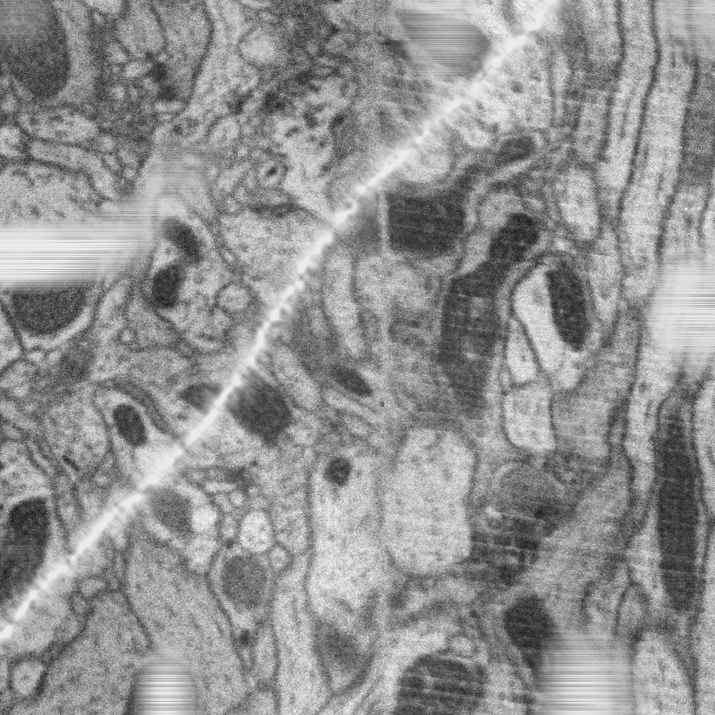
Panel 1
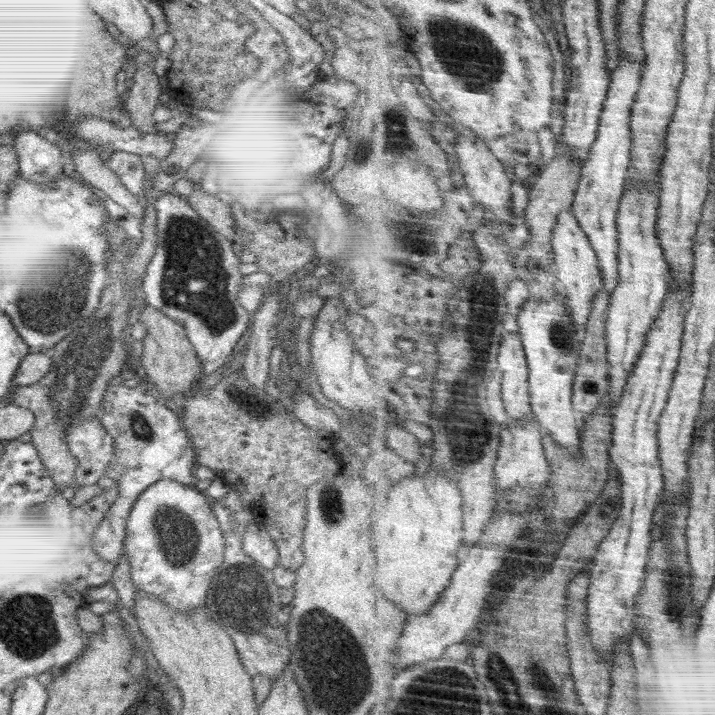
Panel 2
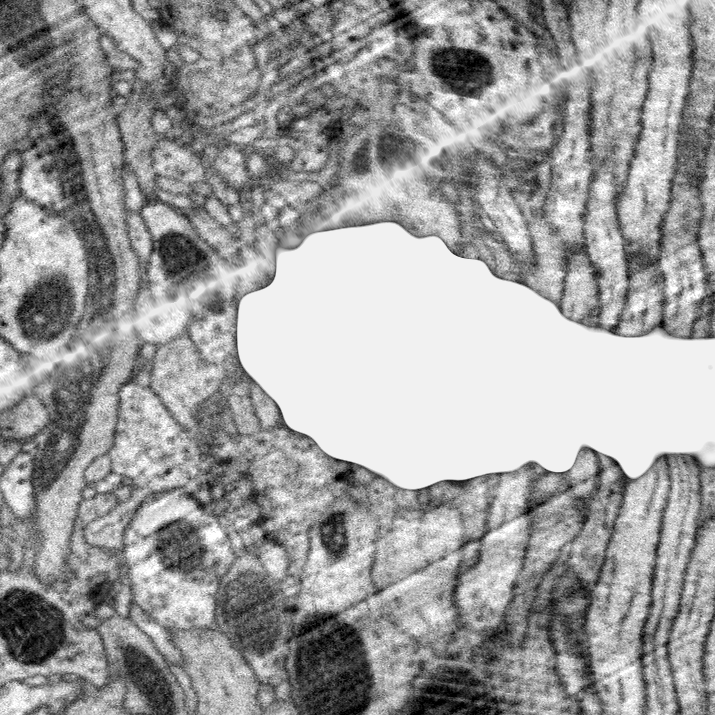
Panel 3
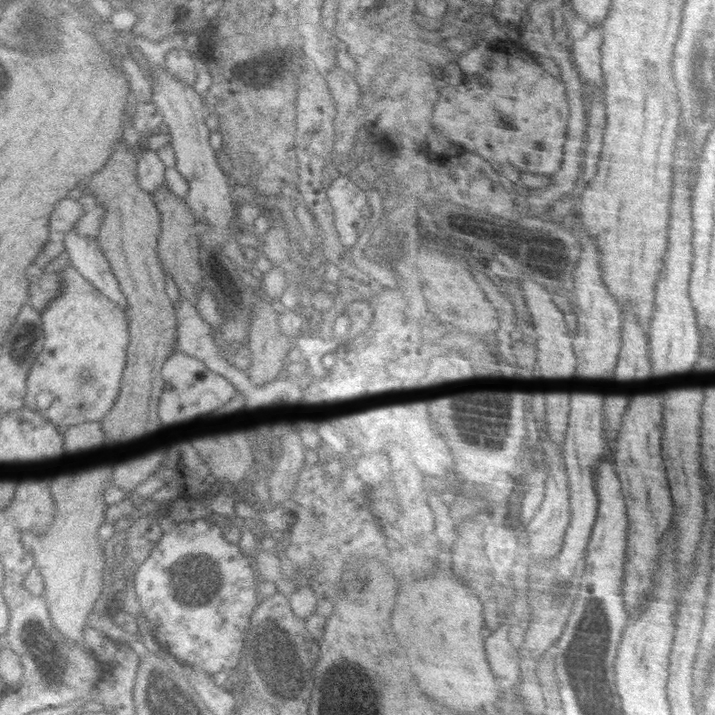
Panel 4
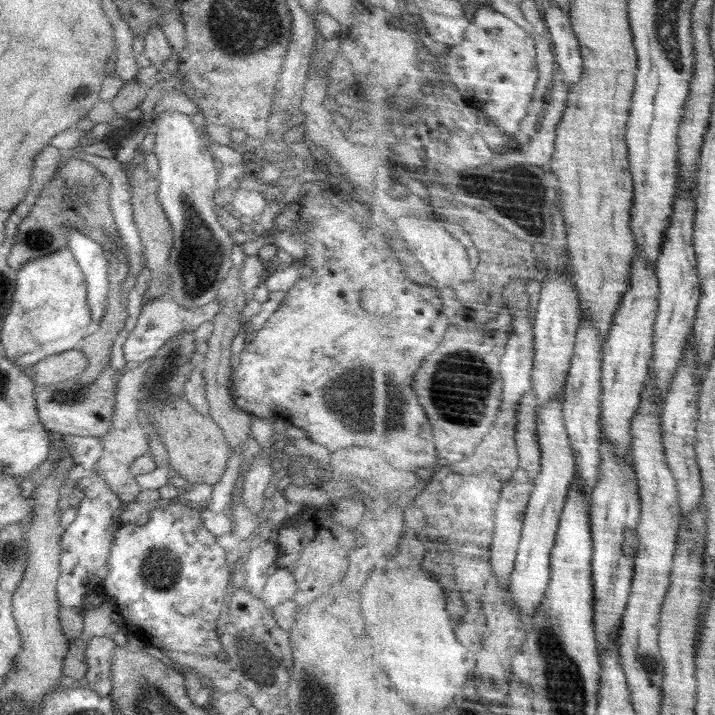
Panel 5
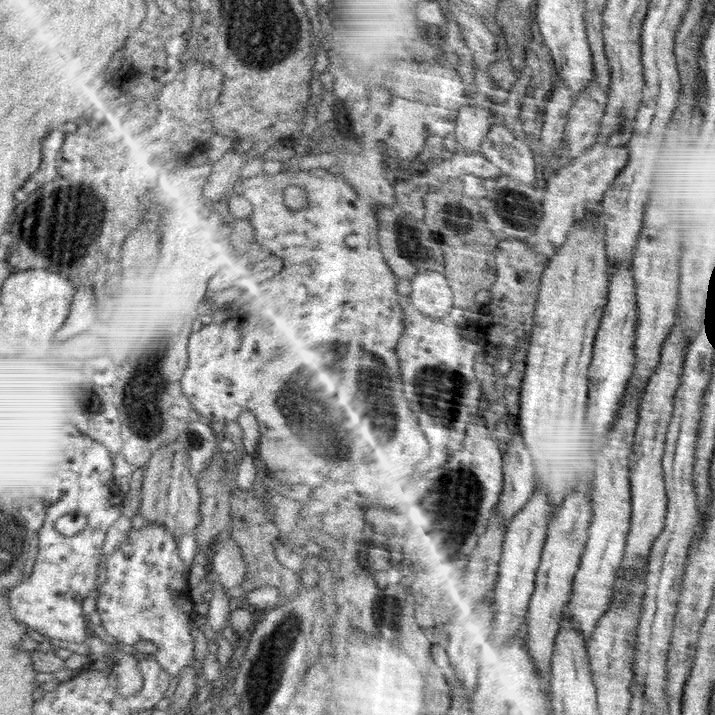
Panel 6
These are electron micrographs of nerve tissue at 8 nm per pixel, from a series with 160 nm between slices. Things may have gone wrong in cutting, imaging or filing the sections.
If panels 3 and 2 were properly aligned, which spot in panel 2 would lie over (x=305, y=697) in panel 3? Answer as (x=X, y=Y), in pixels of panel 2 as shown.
(x=299, y=700)

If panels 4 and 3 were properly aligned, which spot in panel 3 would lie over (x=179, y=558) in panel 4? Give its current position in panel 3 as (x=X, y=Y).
(x=157, y=538)

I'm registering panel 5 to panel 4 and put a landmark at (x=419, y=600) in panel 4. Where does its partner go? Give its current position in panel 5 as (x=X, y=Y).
(x=389, y=572)

